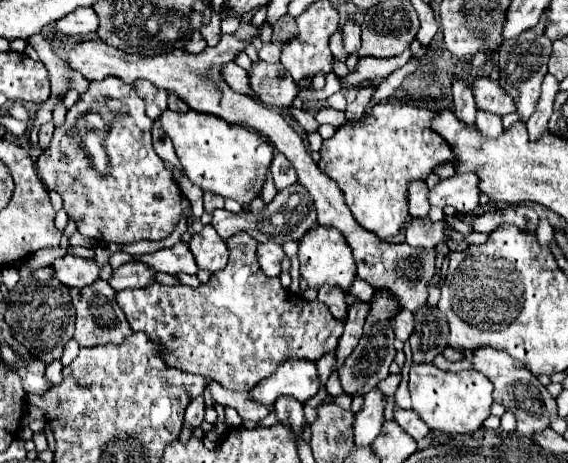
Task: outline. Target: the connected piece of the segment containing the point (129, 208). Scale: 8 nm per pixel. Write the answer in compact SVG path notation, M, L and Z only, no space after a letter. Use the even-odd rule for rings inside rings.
M106 77L104 81L92 81L90 87L88 87L88 91L82 93L82 95L78 97L78 101L74 103L74 107L68 109L64 125L56 127L50 147L48 147L46 151L42 151L42 155L36 159L36 169L38 169L38 175L40 175L42 183L44 183L48 189L52 189L52 191L56 191L56 193L62 195L62 199L64 199L64 211L66 211L68 217L76 223L76 227L78 227L78 231L80 231L82 235L86 235L86 237L90 237L90 239L94 239L94 241L102 241L102 243L126 245L126 243L136 243L136 241L142 241L142 239L160 241L160 239L166 239L168 235L174 233L174 229L176 229L176 225L178 225L178 221L180 221L180 215L182 215L182 209L180 209L182 191L180 191L178 183L174 181L172 171L166 169L164 161L162 161L162 159L154 153L154 149L152 149L152 123L154 123L154 121L152 121L152 119L146 115L146 111L144 111L144 101L138 99L138 93L134 91L132 85L122 83L118 77ZM82 137L106 137L106 139L104 139L104 143L100 143L100 141L98 141L98 143L86 143L86 151L84 151L84 149L82 149Z

